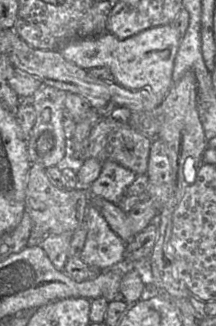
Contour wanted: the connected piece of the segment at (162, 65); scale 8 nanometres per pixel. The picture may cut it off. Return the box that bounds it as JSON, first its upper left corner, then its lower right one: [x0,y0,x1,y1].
[60,24,182,105]

